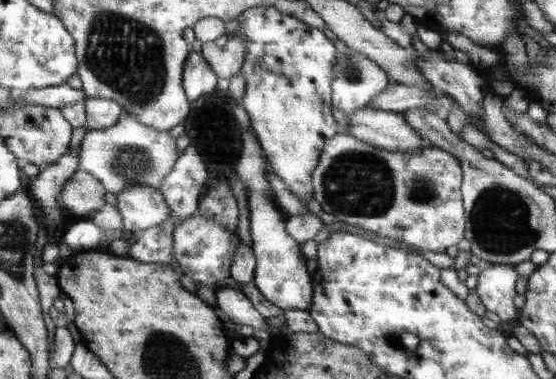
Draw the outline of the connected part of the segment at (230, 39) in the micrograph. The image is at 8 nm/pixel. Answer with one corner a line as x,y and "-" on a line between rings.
237,31
230,32
226,36
225,46
216,46
213,41
203,43
200,55
217,79
228,80
239,72
245,53
241,35

